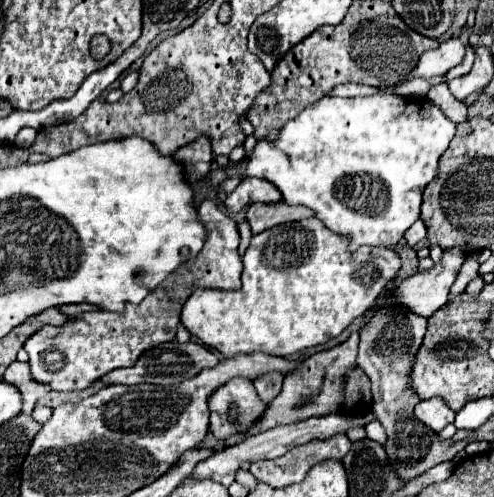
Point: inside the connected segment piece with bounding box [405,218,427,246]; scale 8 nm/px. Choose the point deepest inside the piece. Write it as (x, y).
(417, 232)

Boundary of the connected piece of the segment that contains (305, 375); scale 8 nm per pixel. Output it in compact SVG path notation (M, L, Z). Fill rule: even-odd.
M353 332L343 344L331 348L331 350L323 350L317 354L311 354L307 360L303 360L293 372L289 372L289 376L285 376L283 388L279 392L277 398L273 398L261 420L257 420L249 432L245 434L233 434L225 440L225 446L235 446L237 442L243 442L245 438L281 426L281 424L293 424L293 422L301 422L313 416L325 416L325 414L333 414L339 410L341 400L343 400L343 376L345 372L355 364L357 358L357 346L359 346L359 332Z

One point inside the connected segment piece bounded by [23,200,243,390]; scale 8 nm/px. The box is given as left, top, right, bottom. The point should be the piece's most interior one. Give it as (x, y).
(69, 357)

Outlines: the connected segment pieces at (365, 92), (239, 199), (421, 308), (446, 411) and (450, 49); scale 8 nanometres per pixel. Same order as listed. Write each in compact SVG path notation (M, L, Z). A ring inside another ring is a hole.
M341 84L331 92L331 96L355 98L355 96L373 96L377 92L379 92L379 88L371 88L371 86L363 86L363 84Z
M247 178L243 180L225 200L225 208L227 212L239 212L243 208L247 208L253 202L279 202L281 194L279 190L275 190L275 186L271 182L265 182L261 178Z
M453 246L453 250L443 250L441 262L437 262L431 270L417 272L401 282L395 290L397 304L403 304L411 312L429 318L447 302L449 290L463 262L465 254L463 250L457 250L457 246Z
M431 398L423 400L415 406L415 416L431 430L441 432L447 424L453 422L455 412L441 400L441 398Z
M459 38L445 40L437 46L437 50L429 50L421 54L419 66L413 70L413 74L409 74L407 80L413 78L429 80L433 76L443 76L447 70L457 66L463 60L463 56L465 56L465 44L461 44Z

